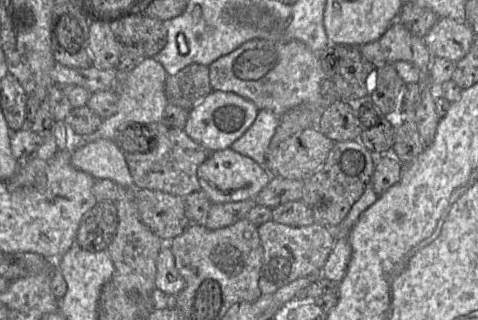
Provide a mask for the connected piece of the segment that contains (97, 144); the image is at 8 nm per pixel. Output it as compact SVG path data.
M99 139L76 146L71 164L96 180L110 179L121 186L136 189L124 152L110 139Z

